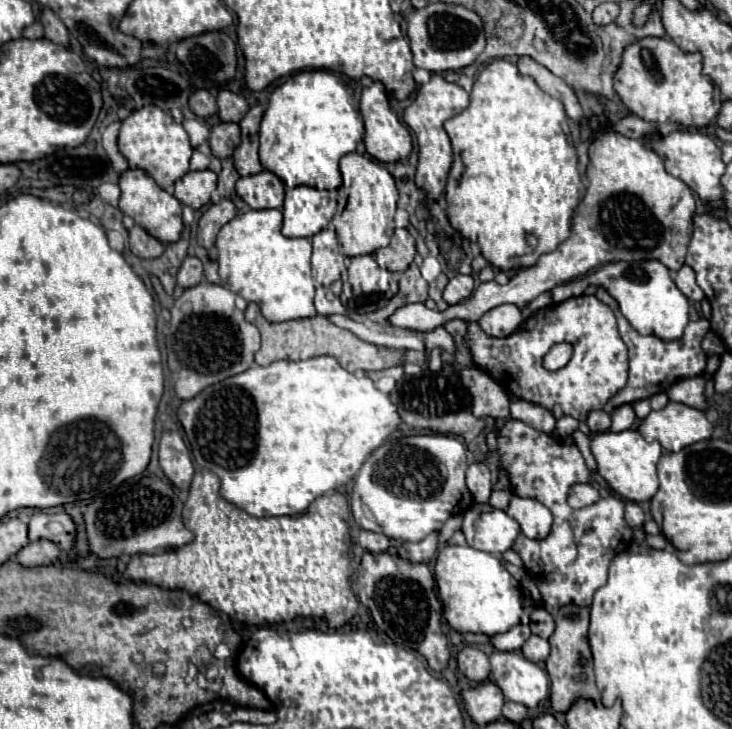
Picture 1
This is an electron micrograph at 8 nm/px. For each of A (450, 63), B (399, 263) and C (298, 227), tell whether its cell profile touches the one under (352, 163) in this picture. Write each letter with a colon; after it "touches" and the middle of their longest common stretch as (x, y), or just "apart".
A: apart
B: touches (382, 247)
C: touches (339, 212)

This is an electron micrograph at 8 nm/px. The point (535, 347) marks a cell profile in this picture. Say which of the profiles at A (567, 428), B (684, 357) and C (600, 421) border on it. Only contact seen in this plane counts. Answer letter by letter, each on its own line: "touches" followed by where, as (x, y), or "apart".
A: touches (568, 415)
B: touches (623, 343)
C: touches (591, 410)

